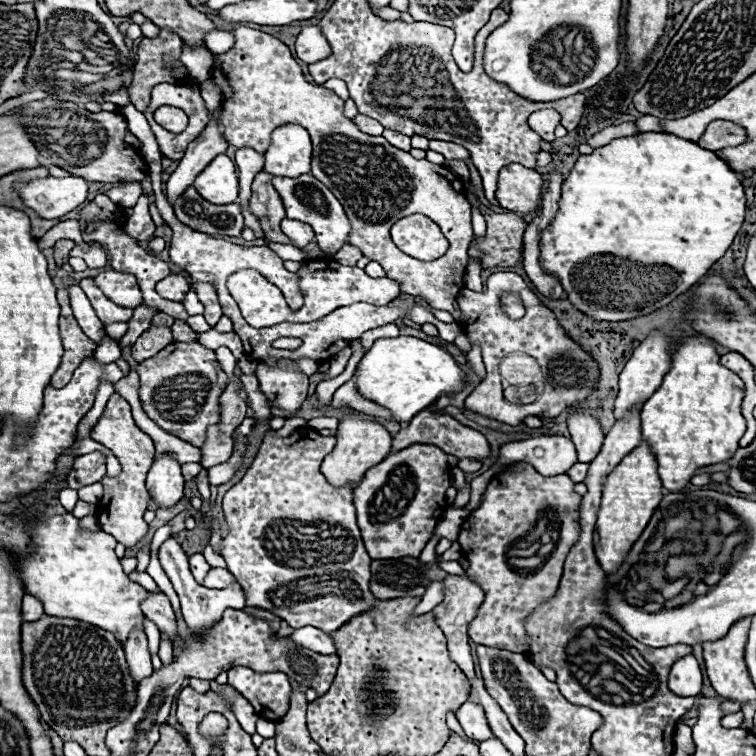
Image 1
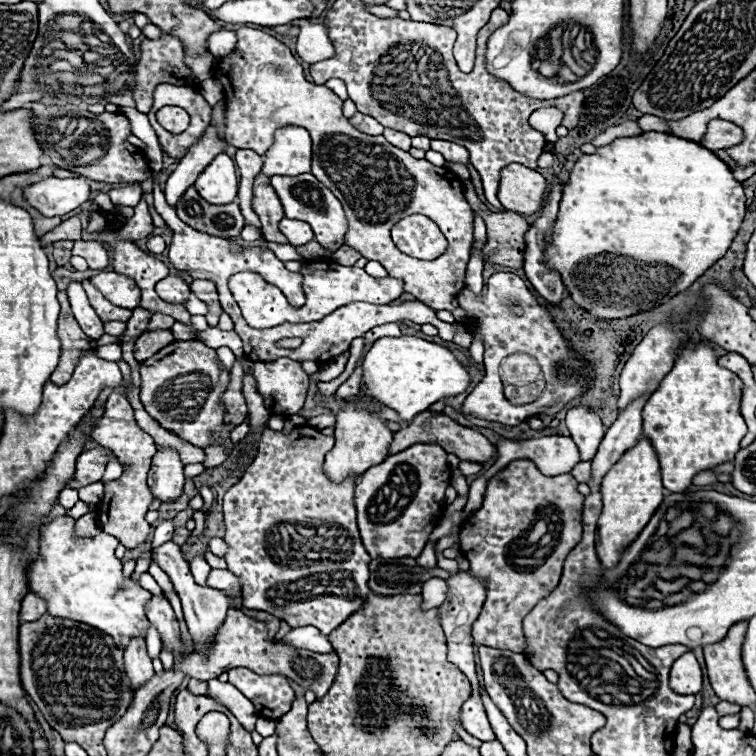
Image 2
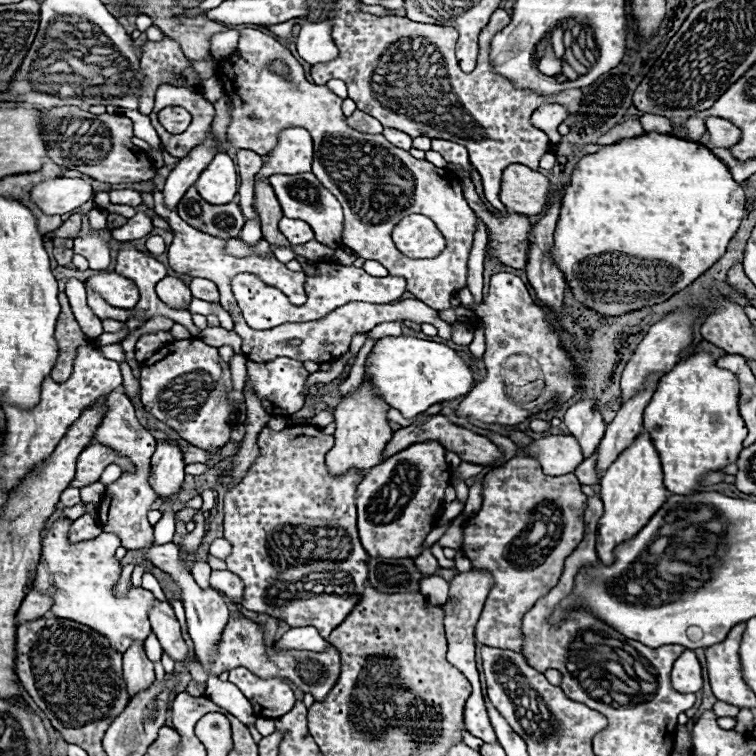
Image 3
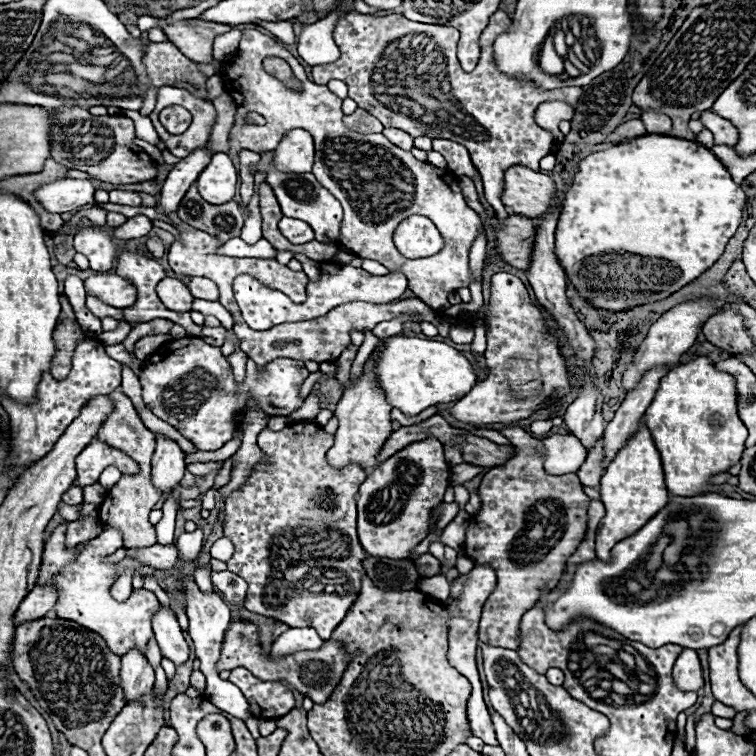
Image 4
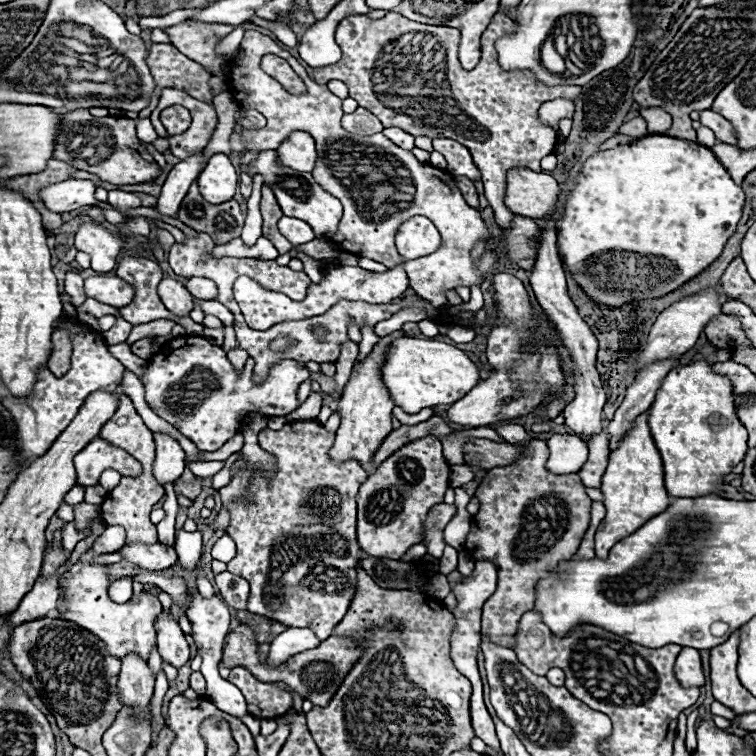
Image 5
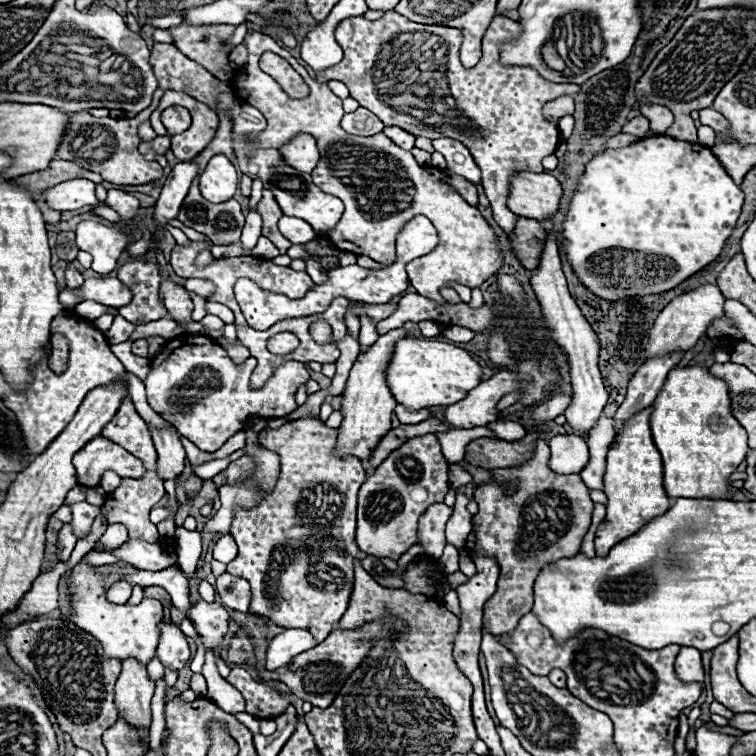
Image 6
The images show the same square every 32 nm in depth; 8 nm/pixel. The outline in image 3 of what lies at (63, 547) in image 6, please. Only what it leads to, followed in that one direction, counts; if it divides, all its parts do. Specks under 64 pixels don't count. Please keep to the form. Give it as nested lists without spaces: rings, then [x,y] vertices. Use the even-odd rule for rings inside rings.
[[[84,514],[70,524],[68,540],[70,540],[70,544],[76,544],[76,542],[82,542],[82,540],[96,538],[100,532],[102,532],[102,528],[98,526],[96,518],[92,514]]]

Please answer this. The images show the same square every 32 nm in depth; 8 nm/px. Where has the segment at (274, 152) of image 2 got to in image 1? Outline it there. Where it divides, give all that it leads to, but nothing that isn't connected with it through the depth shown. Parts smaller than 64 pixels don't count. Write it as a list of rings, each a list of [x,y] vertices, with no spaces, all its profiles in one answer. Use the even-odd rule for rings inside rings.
[[[286,124],[272,132],[272,144],[264,152],[264,172],[272,176],[298,178],[310,172],[312,144],[302,126]]]

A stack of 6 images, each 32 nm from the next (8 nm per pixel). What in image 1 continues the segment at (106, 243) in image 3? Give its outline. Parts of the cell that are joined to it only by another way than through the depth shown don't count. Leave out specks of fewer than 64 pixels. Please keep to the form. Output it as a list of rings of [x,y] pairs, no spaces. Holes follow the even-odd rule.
[[[90,242],[90,250],[84,252],[80,246],[74,246],[70,256],[80,256],[86,260],[88,268],[104,268],[108,264],[108,258],[106,258],[106,250],[100,246],[100,244],[94,244]]]

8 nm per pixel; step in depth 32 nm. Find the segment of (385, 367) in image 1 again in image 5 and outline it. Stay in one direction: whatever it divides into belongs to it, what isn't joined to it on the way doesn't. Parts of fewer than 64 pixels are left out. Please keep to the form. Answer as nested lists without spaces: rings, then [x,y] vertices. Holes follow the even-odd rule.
[[[408,336],[392,342],[382,368],[382,376],[396,406],[402,406],[410,414],[438,404],[452,404],[464,398],[480,382],[480,370],[466,356],[464,350],[458,350],[438,340],[422,340]]]

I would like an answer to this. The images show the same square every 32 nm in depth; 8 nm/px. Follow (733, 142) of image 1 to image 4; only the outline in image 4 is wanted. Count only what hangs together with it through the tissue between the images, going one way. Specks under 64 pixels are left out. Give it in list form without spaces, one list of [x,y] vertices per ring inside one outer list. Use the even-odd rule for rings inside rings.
[[[706,110],[706,112],[702,112],[700,120],[714,134],[714,144],[734,146],[738,142],[738,130],[730,122],[726,122],[722,116]]]

